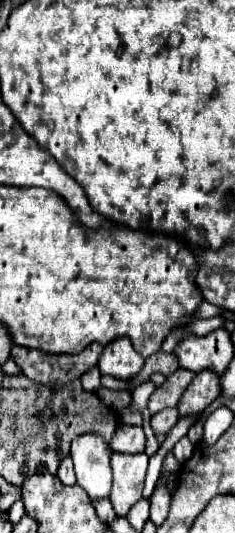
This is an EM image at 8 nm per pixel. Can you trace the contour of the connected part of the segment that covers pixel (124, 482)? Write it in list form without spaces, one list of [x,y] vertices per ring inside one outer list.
[[[113,453],[111,455],[113,489],[109,499],[117,515],[125,517],[129,509],[141,499],[147,463],[149,463],[149,457],[145,453],[137,453],[137,455]]]

